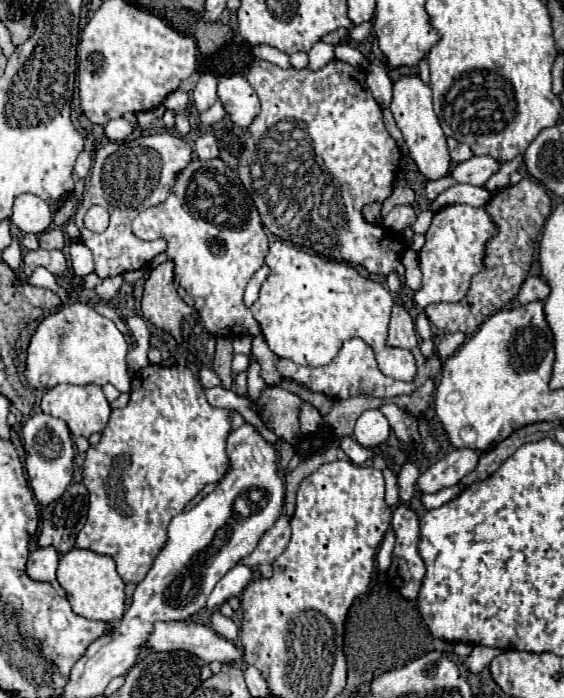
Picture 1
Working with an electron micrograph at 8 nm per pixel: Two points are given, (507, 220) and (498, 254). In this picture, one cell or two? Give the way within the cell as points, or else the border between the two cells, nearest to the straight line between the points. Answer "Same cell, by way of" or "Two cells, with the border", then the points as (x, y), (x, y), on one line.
Same cell, by way of (513, 236)

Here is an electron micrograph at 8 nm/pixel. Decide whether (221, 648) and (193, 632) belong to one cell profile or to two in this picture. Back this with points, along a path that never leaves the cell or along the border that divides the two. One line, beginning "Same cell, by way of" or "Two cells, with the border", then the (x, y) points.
Same cell, by way of (207, 638)

